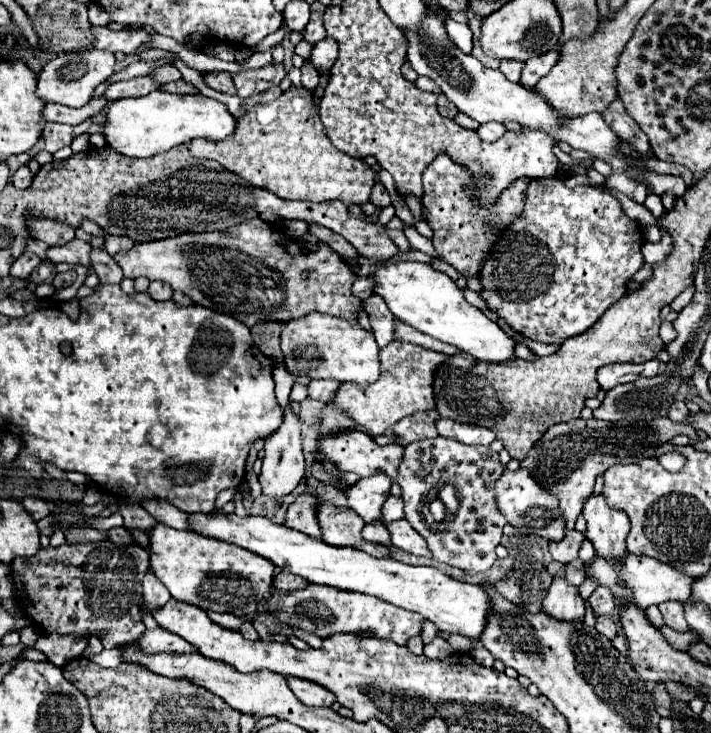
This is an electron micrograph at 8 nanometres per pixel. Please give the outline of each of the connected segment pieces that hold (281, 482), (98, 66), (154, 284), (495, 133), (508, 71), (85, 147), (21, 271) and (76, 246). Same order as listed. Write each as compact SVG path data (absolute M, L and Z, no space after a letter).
M290 403L286 405L286 411L284 411L284 423L280 425L280 429L276 433L266 437L264 449L266 449L266 457L262 461L262 473L260 473L258 481L262 485L264 495L280 499L294 491L294 487L302 481L304 471L306 471L306 461L304 461L302 443L300 443L300 417L292 411Z
M90 47L84 53L58 55L50 63L44 65L44 69L38 77L36 95L48 103L82 107L92 99L94 89L114 73L114 65L116 65L114 53L112 51L98 51L96 47Z
M150 281L148 293L156 301L168 301L168 299L172 299L172 289L166 283L162 283L162 281Z
M490 121L490 123L480 125L480 129L478 129L476 133L478 133L480 139L484 139L484 141L496 141L496 139L500 139L500 137L506 133L506 127L504 127L502 123Z
M504 59L504 61L500 63L500 71L502 71L510 81L514 81L514 83L520 81L522 67L524 67L524 63L522 63L522 61L514 61L514 59Z
M87 133L81 134L73 139L70 145L74 154L86 152L90 149L90 136Z
M22 253L16 261L14 261L14 265L12 265L12 269L10 269L10 275L12 277L18 277L18 279L26 279L38 265L40 265L40 257L38 255L34 255L34 253Z
M72 239L62 247L48 247L46 257L52 263L70 263L70 265L88 265L88 249L90 245L82 239Z

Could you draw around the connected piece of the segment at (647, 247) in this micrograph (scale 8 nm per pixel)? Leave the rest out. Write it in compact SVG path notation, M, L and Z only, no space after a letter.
M662 233L662 239L658 243L643 243L641 251L646 263L650 263L650 265L662 263L666 259L666 255L672 251L672 239L668 233Z

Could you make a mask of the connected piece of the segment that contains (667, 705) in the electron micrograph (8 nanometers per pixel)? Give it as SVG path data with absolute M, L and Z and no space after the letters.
M658 683L654 685L654 707L656 711L662 715L662 717L672 717L672 701L670 701L670 695L666 693L664 685Z

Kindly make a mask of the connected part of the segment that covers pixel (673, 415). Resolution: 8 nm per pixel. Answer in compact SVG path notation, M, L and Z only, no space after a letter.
M674 401L674 403L670 405L668 417L670 417L672 421L676 421L676 423L686 423L686 417L688 417L688 409L686 409L686 405L684 405L682 401Z

